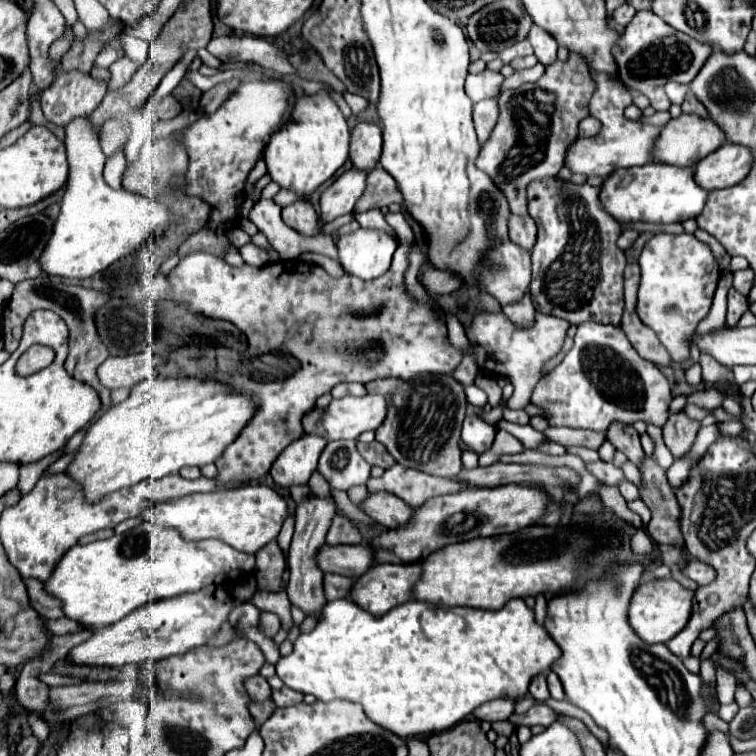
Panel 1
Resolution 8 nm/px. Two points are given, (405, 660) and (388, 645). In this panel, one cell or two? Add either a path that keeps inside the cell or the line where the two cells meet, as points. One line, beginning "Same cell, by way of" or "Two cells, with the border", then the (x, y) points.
Same cell, by way of (396, 650)

